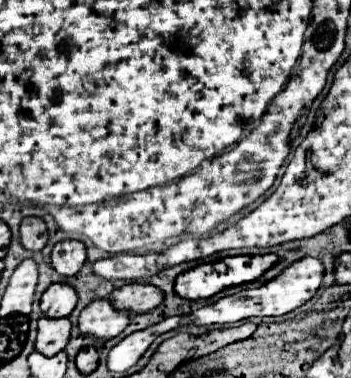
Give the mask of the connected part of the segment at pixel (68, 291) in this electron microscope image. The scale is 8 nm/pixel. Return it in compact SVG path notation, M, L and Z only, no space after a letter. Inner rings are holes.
M52 284L40 300L40 308L46 316L60 318L70 316L70 312L76 308L78 294L70 284Z

